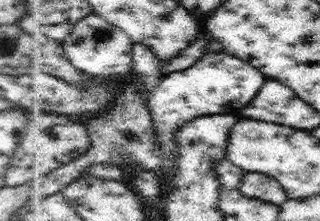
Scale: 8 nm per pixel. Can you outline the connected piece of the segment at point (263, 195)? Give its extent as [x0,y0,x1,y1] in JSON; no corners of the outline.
[241,172,290,205]

